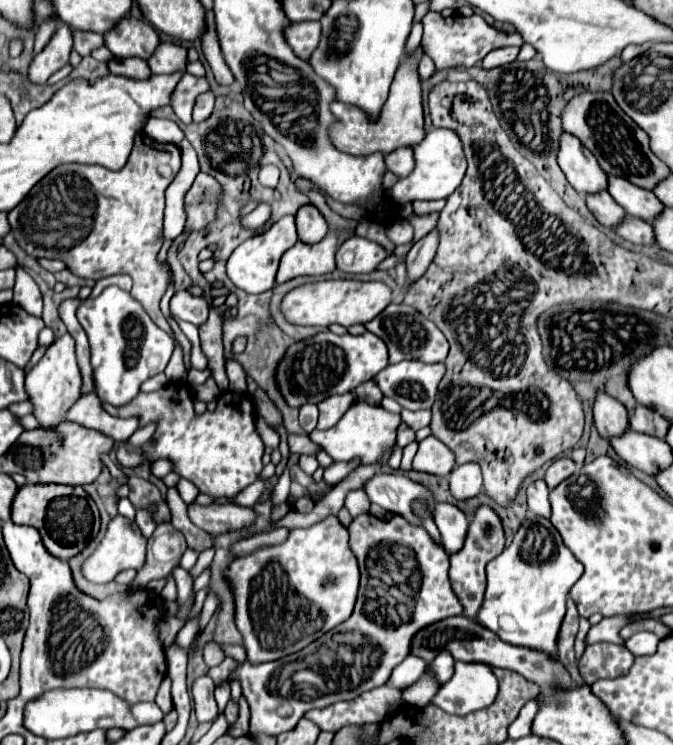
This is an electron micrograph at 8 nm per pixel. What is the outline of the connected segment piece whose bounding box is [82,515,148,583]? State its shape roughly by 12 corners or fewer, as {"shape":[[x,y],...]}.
{"shape":[[124,515],[84,561],[92,583],[142,569],[148,539]]}

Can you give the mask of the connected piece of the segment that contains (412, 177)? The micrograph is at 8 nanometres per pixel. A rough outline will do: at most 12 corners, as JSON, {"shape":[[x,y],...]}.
{"shape":[[434,127],[394,201],[446,199],[462,185],[460,135]]}

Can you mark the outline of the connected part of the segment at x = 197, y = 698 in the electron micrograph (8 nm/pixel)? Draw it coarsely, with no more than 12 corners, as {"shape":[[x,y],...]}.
{"shape":[[210,677],[192,685],[194,711],[200,723],[214,721],[218,705]]}

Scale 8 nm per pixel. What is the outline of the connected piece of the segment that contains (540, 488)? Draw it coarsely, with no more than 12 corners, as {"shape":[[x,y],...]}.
{"shape":[[536,479],[526,489],[534,515],[550,517],[548,485]]}

